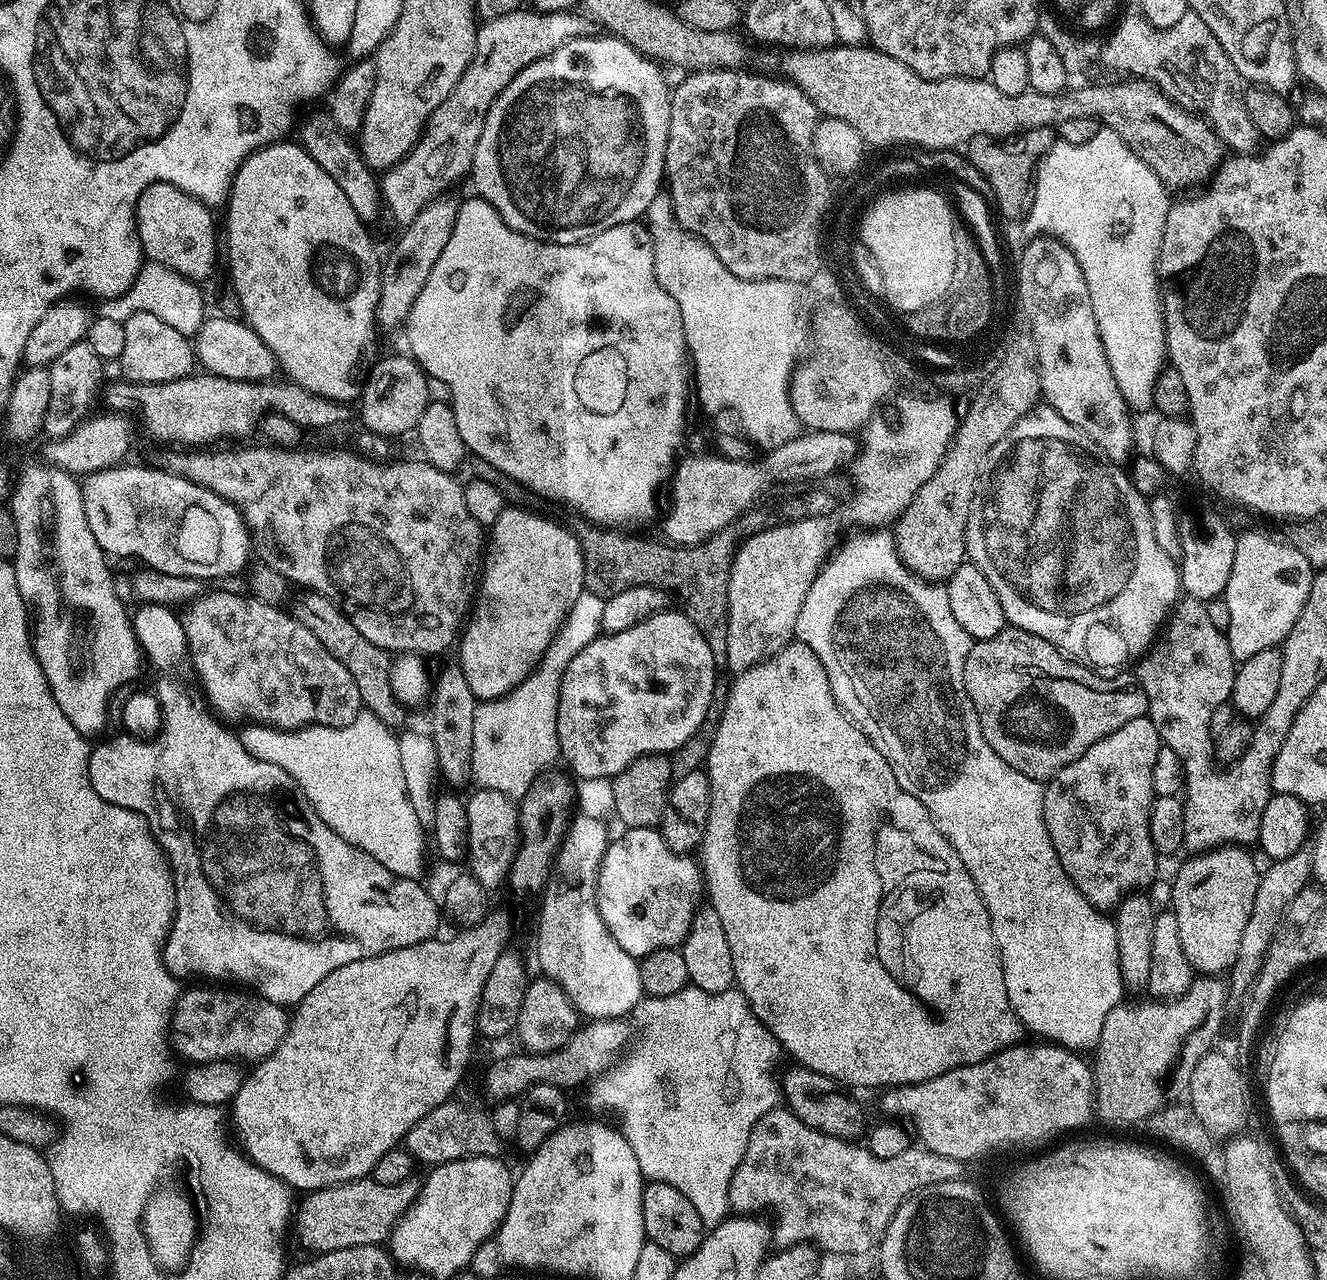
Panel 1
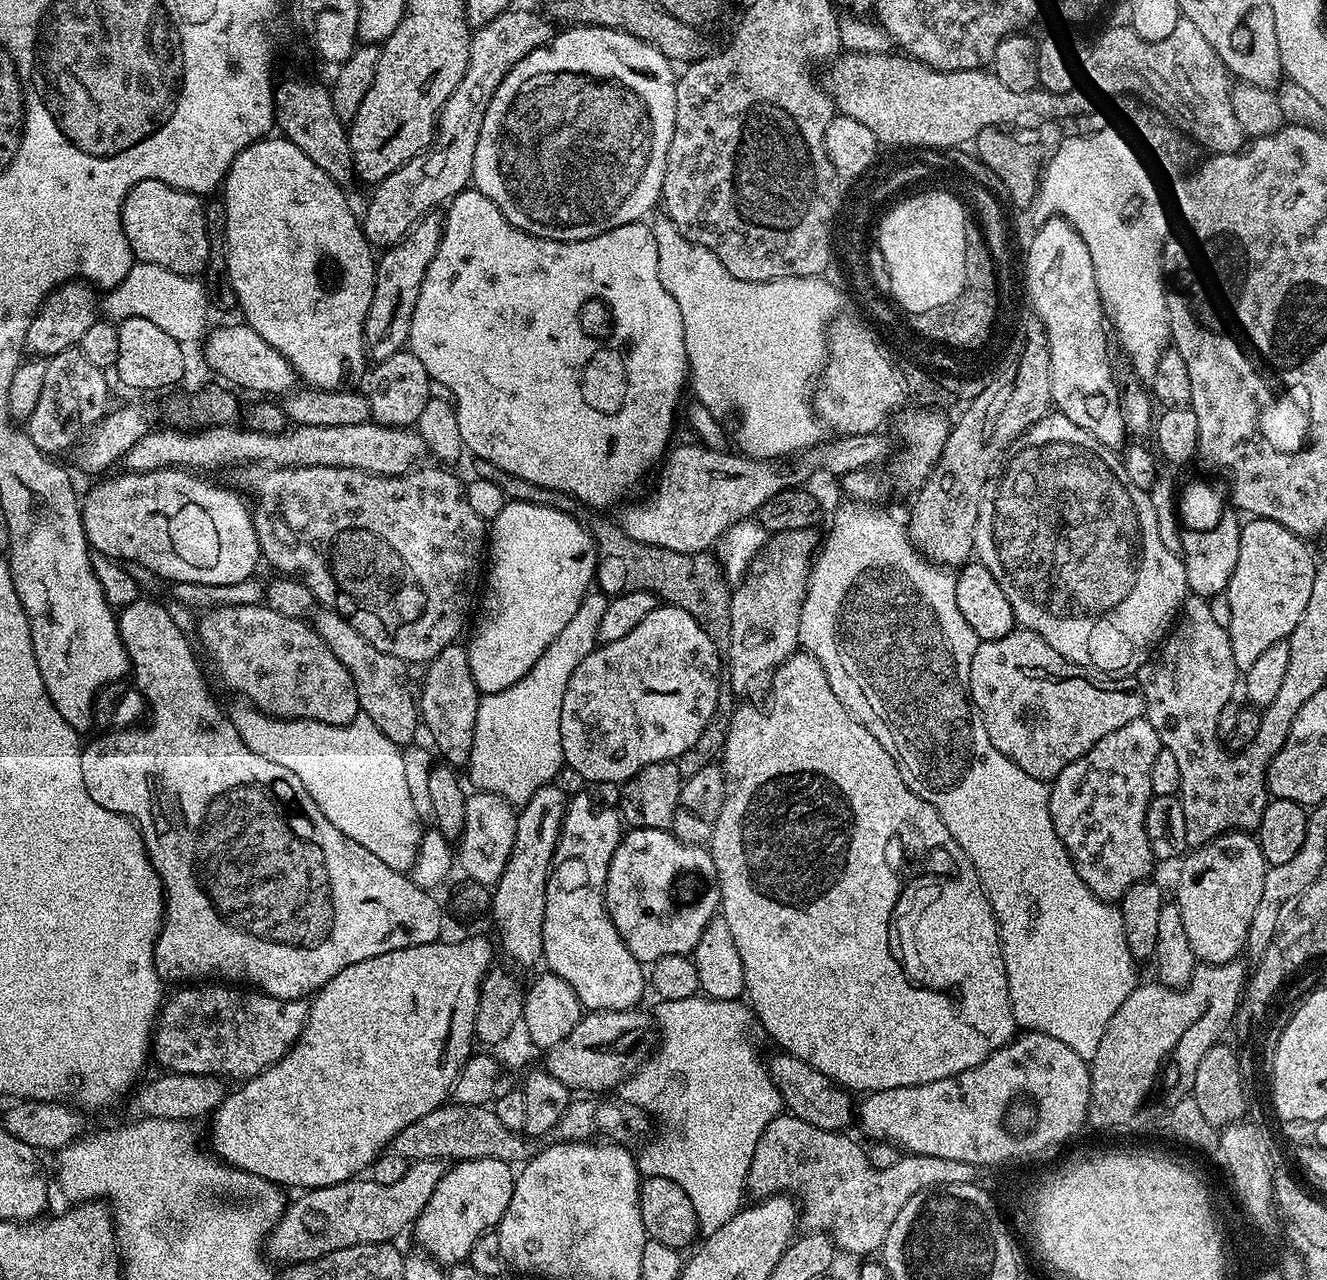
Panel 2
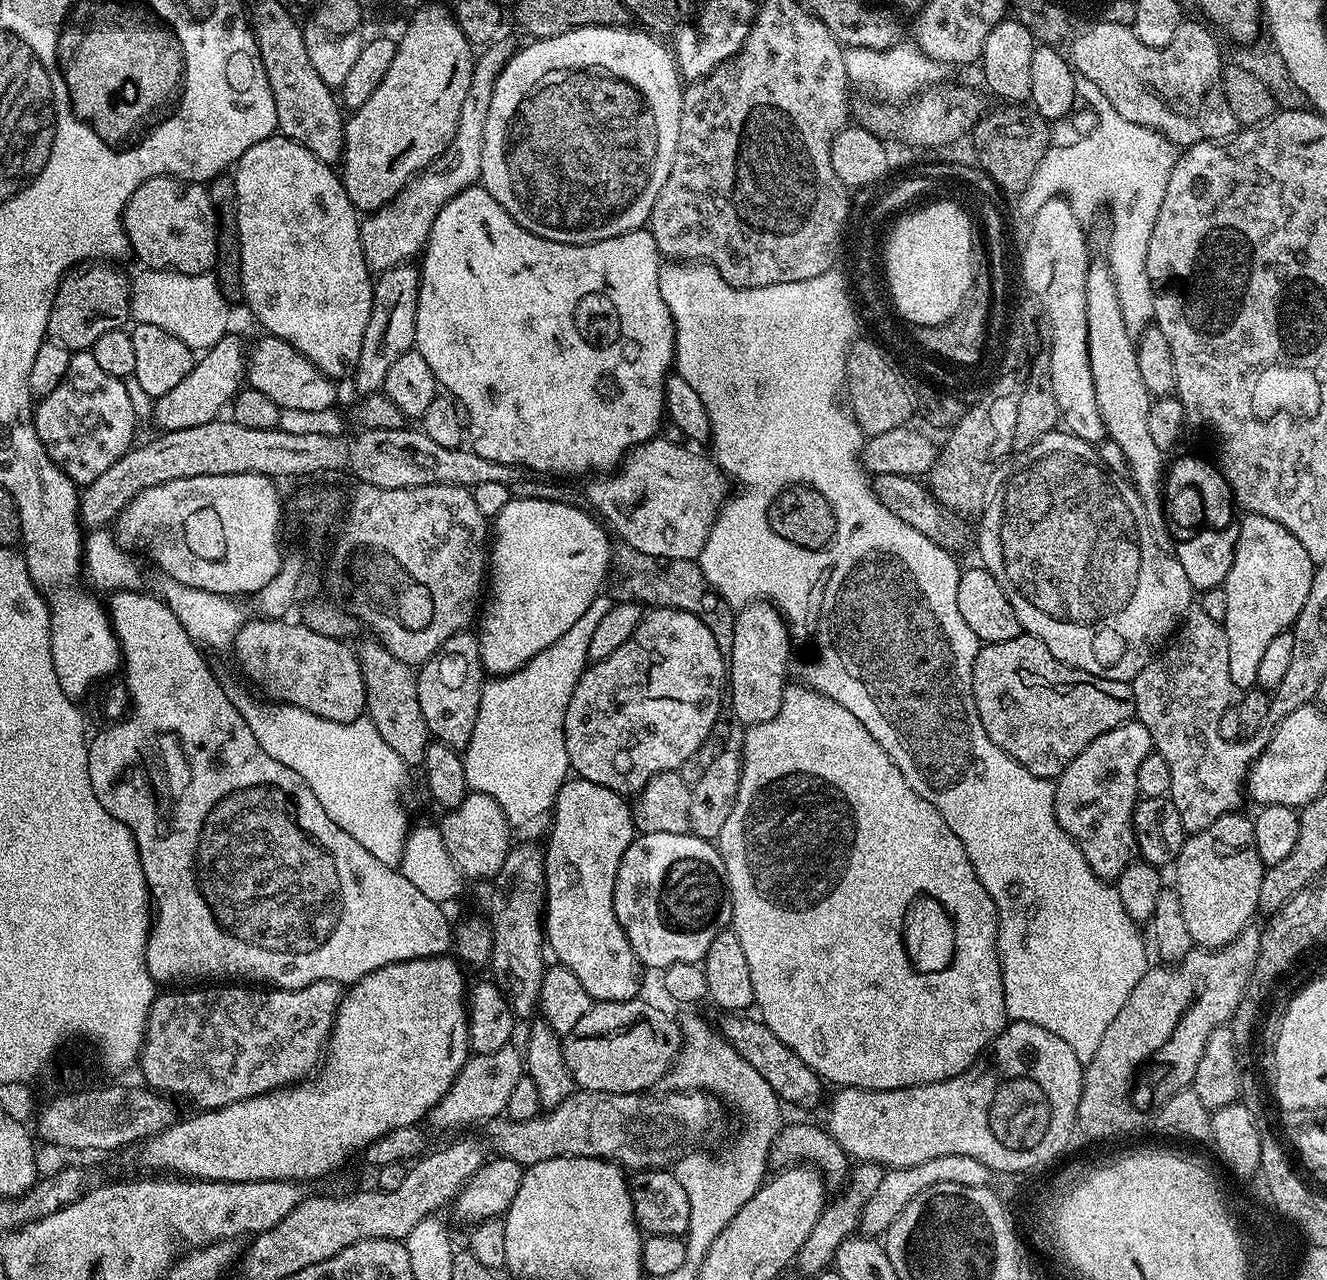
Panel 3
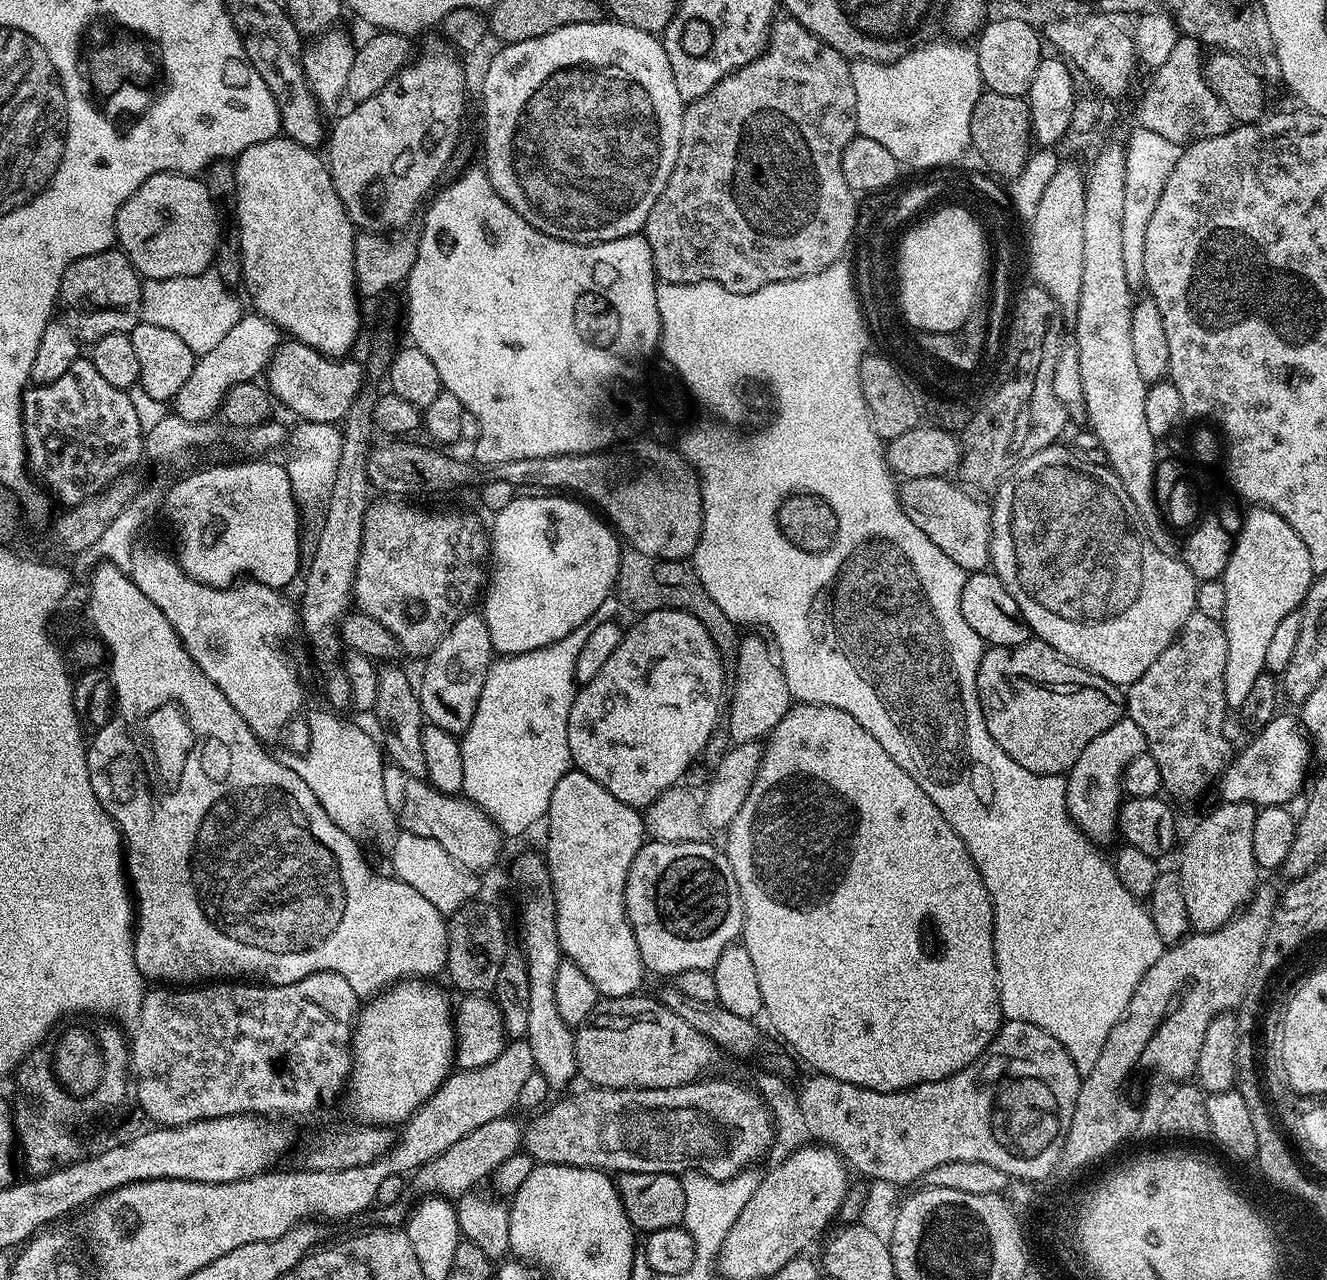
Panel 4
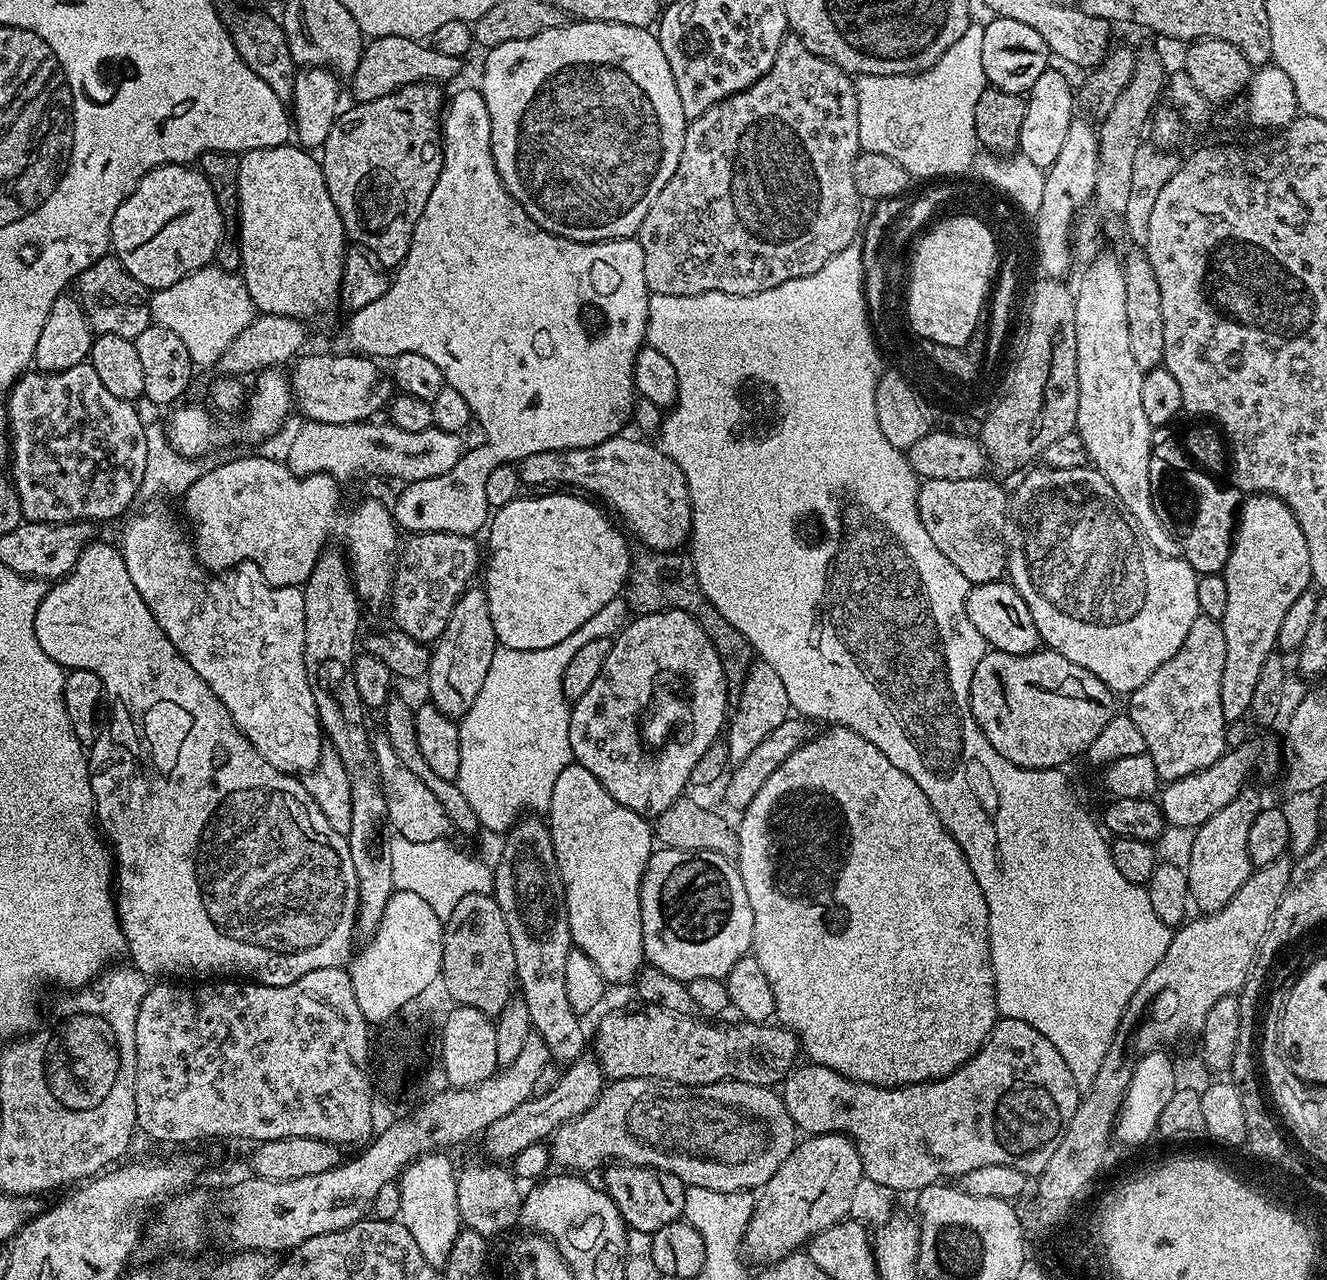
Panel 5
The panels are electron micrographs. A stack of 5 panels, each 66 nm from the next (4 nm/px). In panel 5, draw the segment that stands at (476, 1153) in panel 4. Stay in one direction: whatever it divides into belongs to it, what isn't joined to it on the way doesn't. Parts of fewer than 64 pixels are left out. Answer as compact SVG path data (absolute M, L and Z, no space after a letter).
M585 1054L580 1059L573 1060L561 1075L558 1086L550 1090L550 1094L533 1096L532 1099L522 1102L522 1106L514 1106L510 1114L498 1118L498 1122L484 1129L482 1139L488 1143L488 1152L492 1155L489 1157L496 1162L508 1162L512 1157L522 1154L526 1146L539 1144L545 1138L551 1137L553 1130L558 1126L590 1110L590 1106L594 1106L594 1102L600 1097L605 1087L605 1074L600 1068L600 1063L591 1055Z

